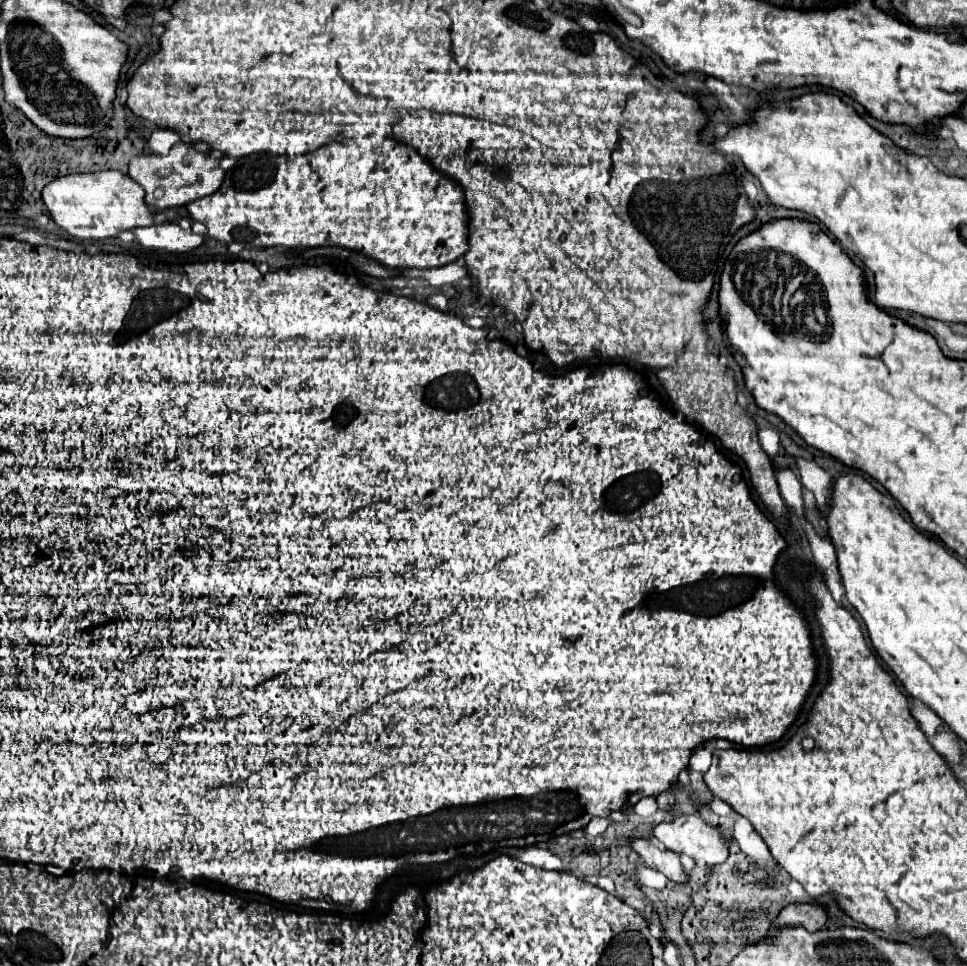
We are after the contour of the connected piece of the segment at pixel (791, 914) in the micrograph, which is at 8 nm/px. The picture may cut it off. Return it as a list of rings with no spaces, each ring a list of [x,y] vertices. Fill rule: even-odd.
[[[792,903],[786,905],[780,915],[774,921],[776,929],[782,927],[804,927],[810,933],[820,931],[826,925],[826,911],[818,905],[806,905],[806,903]]]

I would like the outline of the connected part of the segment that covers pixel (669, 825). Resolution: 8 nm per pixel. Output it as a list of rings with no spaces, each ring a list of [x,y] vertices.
[[[682,815],[654,827],[654,837],[670,851],[690,855],[706,865],[720,865],[728,857],[728,843],[720,831],[698,815]]]

